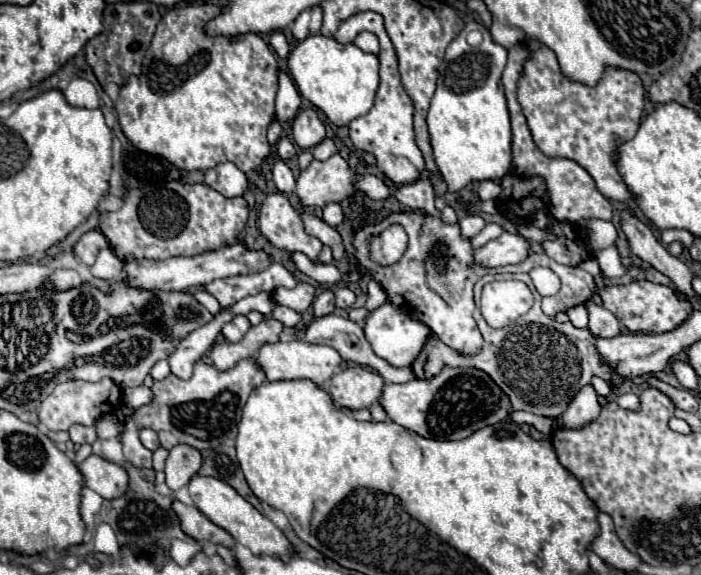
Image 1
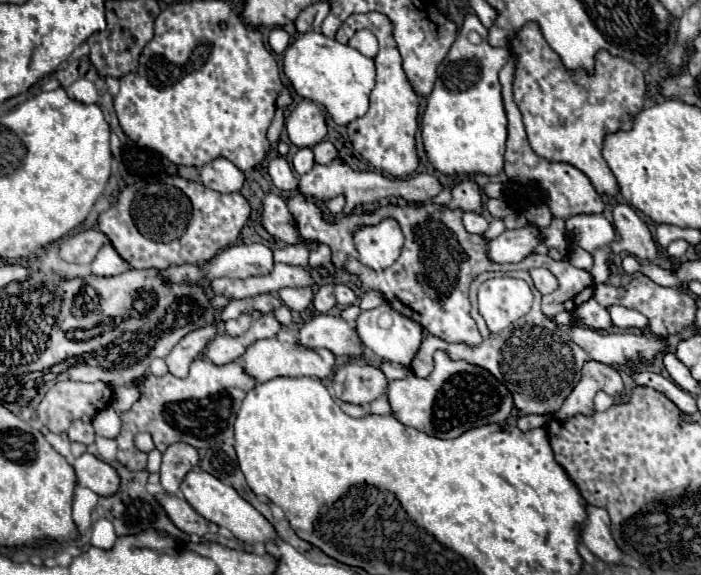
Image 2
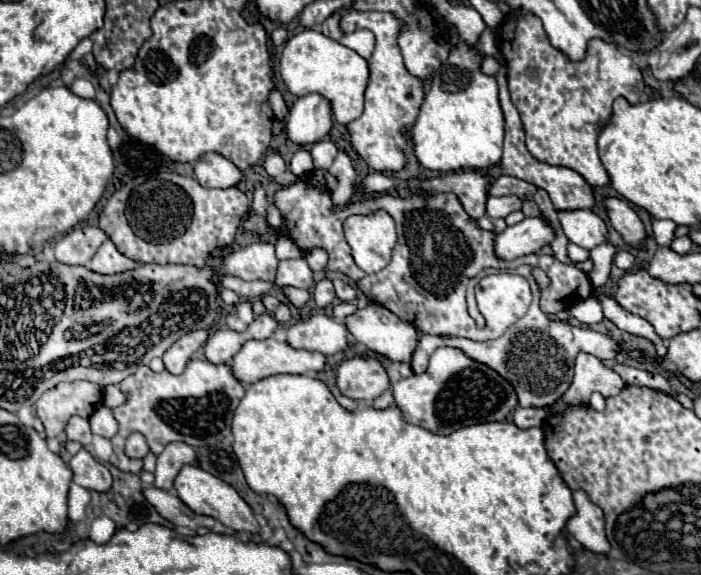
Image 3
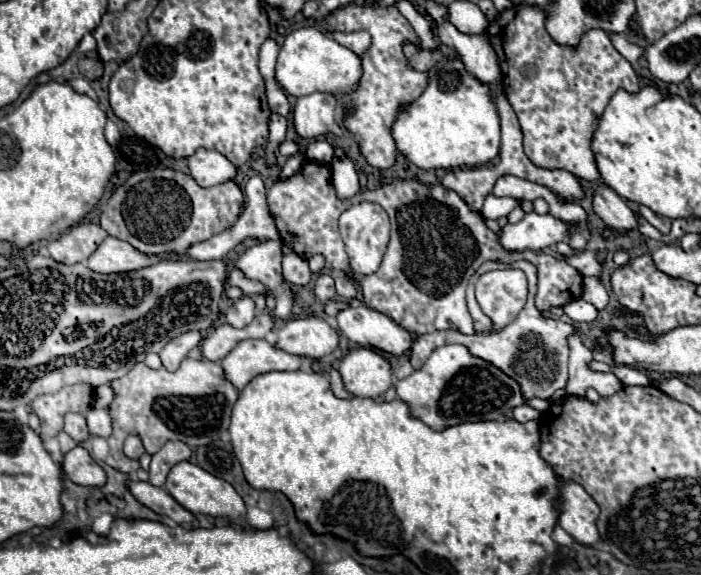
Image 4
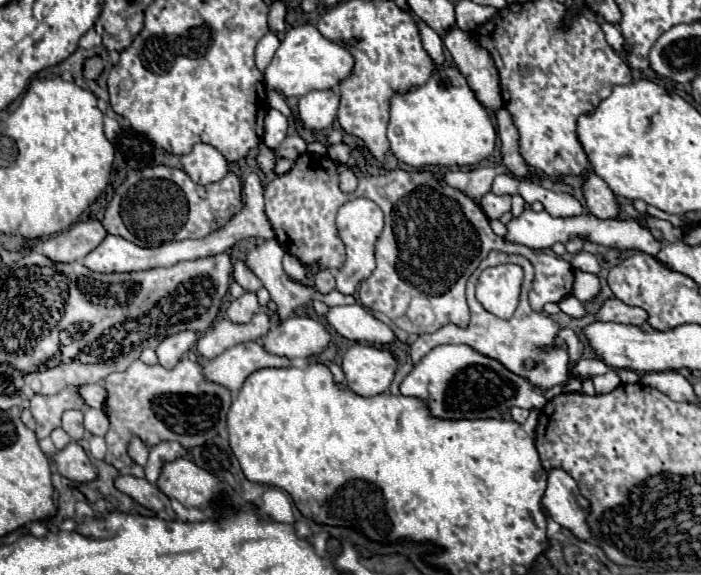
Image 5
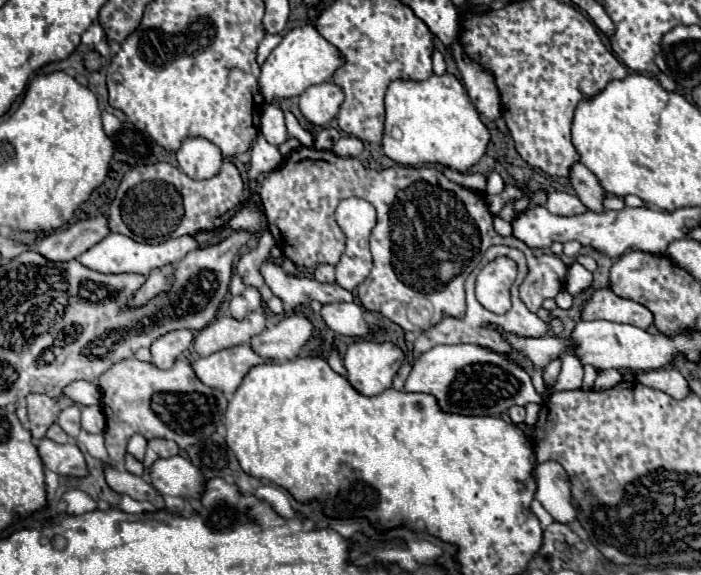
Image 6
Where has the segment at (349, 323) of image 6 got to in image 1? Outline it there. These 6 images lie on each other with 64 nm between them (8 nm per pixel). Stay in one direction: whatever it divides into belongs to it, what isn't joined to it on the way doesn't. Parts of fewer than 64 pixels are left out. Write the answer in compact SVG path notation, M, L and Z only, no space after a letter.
M386 302L384 306L372 310L364 318L364 336L370 342L376 356L384 358L386 362L390 362L396 368L402 368L402 366L410 366L414 362L414 358L422 350L422 344L428 340L430 330L426 328L426 324L406 316L400 308L394 308L390 302Z

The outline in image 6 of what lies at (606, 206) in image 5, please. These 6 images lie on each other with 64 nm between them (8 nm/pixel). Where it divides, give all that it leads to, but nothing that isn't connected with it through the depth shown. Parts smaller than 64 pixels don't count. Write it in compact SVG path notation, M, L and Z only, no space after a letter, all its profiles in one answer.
M574 162L570 166L570 176L568 176L576 196L584 202L586 208L590 208L592 212L602 212L602 200L606 196L606 192L602 190L598 178L582 164L582 162Z

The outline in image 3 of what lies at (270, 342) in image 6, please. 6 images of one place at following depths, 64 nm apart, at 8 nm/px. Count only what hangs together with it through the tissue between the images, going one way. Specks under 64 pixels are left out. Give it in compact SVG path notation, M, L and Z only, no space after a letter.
M318 314L308 320L300 320L286 330L286 342L294 350L310 350L320 354L336 354L346 348L348 330L342 322L334 322L330 316Z

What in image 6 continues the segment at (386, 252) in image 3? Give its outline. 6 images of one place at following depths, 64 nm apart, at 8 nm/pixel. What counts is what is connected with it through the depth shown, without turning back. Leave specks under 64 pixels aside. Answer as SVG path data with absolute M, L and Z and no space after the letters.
M346 198L336 208L336 222L340 224L340 228L346 234L346 250L340 256L340 262L336 264L336 282L346 290L354 290L370 274L373 267L368 238L376 224L376 210L370 202L362 200L362 198Z

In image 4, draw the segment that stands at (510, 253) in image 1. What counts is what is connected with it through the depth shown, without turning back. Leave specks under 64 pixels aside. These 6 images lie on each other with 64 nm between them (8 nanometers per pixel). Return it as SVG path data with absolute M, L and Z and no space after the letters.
M528 212L516 224L506 224L500 234L500 244L506 250L544 250L560 240L570 238L570 224L556 220L550 214Z

